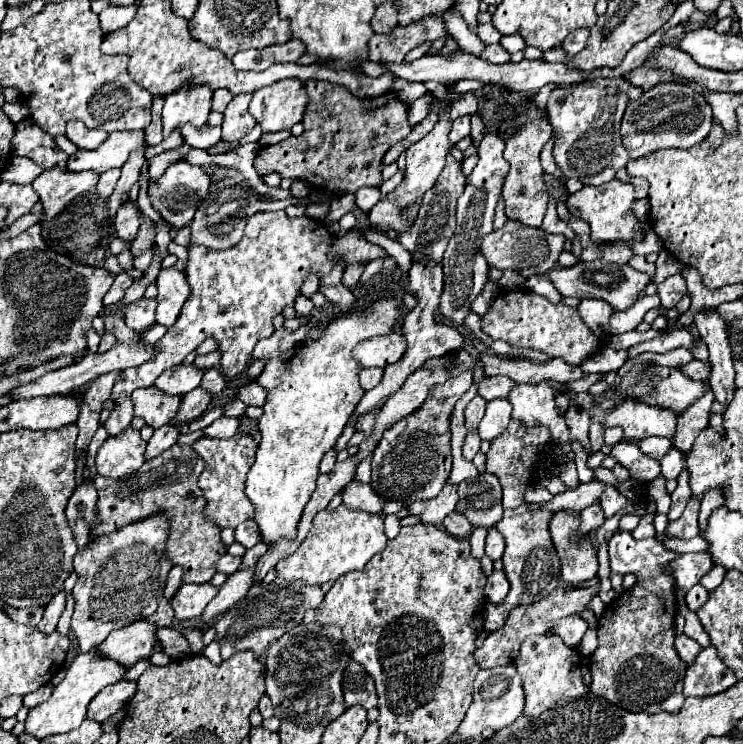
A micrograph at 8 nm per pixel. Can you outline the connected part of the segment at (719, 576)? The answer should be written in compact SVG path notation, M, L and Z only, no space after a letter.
M712 567L712 569L706 573L706 577L700 579L700 585L706 587L708 591L712 591L712 589L716 589L716 587L722 583L724 575L726 575L726 569L724 569L724 567Z

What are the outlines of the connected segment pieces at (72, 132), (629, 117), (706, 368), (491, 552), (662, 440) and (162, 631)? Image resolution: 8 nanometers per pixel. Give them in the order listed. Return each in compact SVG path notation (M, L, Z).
M70 121L66 125L66 137L78 147L78 149L94 149L98 147L106 137L108 133L106 131L100 131L100 129L88 129L82 121Z
M662 83L646 91L634 103L628 103L622 119L622 143L626 145L632 159L638 159L656 149L688 149L710 133L712 127L712 107L692 91L688 85L680 83Z
M690 361L686 365L680 367L680 371L690 377L692 381L704 381L710 375L710 363L702 363L702 361Z
M492 527L492 529L488 531L488 537L486 537L486 555L488 555L492 561L496 561L496 559L502 557L502 553L504 553L504 539L502 539L502 535Z
M648 437L644 441L638 443L638 447L652 459L662 459L662 455L666 455L666 451L672 449L672 441L666 437Z
M159 628L156 637L164 647L164 653L173 659L182 659L192 655L188 641L178 631L171 628Z

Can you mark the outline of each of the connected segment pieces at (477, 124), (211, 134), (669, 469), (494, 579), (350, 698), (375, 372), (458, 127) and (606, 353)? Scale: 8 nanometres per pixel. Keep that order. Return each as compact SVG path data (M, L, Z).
M474 113L474 115L472 115L472 139L474 139L474 145L476 145L476 149L478 149L480 141L482 141L484 133L486 133L486 127L484 127L484 123L482 123L480 115L476 115L476 113Z
M212 125L186 127L186 129L182 129L182 137L184 137L186 145L196 147L196 149L208 149L208 147L222 141L220 127L212 127Z
M672 449L672 451L660 461L664 477L666 477L666 479L676 479L676 477L680 475L680 471L684 469L684 463L682 463L682 461L684 461L684 455L682 455L680 451Z
M492 571L492 575L488 577L488 583L486 583L486 597L490 603L502 603L504 597L508 595L508 589L510 589L510 583L504 575L504 571Z
M356 661L348 663L348 667L344 671L342 687L344 687L344 701L348 707L362 705L364 709L372 709L378 705L374 679L370 679L370 675L366 675L366 669L360 663L356 663Z
M362 369L360 371L360 385L362 385L362 389L364 391L374 389L382 381L382 375L384 375L384 369Z
M458 117L450 131L450 141L456 145L460 139L470 135L470 117Z
M602 347L580 365L588 373L610 373L610 371L618 371L626 363L626 359L628 359L628 349L614 351L610 347Z

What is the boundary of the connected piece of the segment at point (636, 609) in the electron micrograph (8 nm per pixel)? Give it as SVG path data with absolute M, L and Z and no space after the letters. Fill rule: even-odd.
M616 533L610 541L610 569L612 573L634 573L638 577L636 585L624 591L614 603L610 603L604 615L598 621L598 649L592 653L590 673L592 673L592 693L608 699L610 703L634 711L634 713L678 713L684 703L682 681L686 673L686 663L678 657L674 649L674 617L676 617L676 597L674 597L674 577L664 569L666 563L676 559L678 555L664 549L660 541L654 537L636 541L630 533Z

